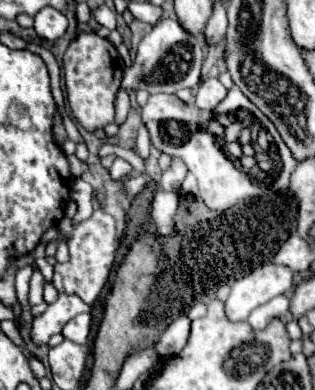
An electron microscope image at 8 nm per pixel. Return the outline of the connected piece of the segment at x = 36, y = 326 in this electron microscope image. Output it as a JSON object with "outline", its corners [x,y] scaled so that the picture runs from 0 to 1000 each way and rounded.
{"outline":[[[190,754],[184,769],[171,779],[159,779],[146,790],[146,800],[121,815],[108,815],[102,841],[95,841],[95,867],[114,887],[140,887],[152,882],[159,862],[190,856],[203,831],[216,821],[229,821],[241,805],[254,800],[286,800],[279,779],[267,779],[248,759],[216,759],[216,754]]]}

